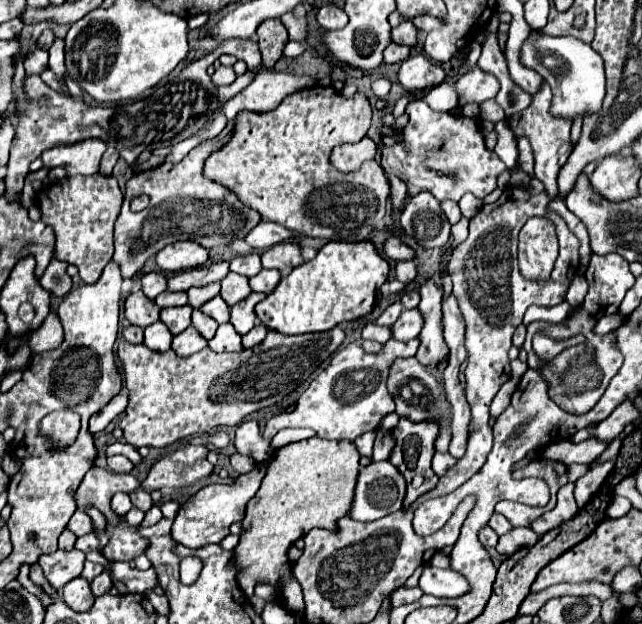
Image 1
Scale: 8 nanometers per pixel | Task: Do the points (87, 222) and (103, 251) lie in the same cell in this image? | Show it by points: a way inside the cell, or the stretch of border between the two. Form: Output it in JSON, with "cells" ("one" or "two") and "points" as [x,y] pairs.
{"cells":"one","points":[[90,237],[100,248]]}

